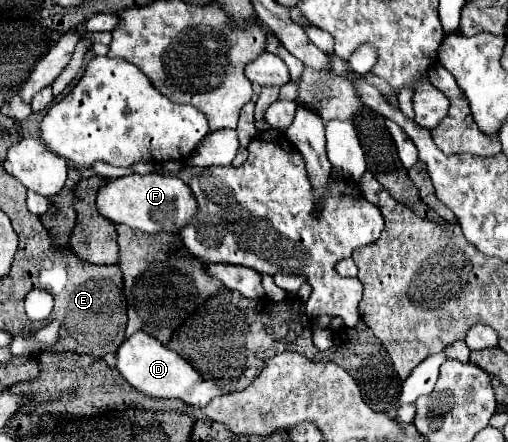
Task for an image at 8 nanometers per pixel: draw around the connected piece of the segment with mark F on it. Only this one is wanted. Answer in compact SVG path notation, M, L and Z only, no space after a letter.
M131 174L109 180L109 184L99 190L97 208L115 224L127 224L129 228L149 234L179 232L197 214L197 202L191 188L181 178L171 174Z

